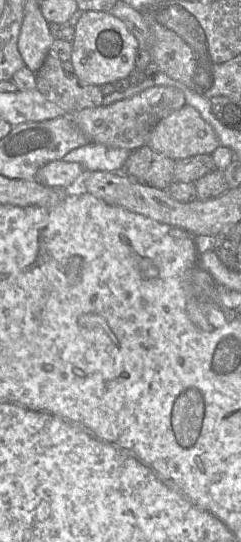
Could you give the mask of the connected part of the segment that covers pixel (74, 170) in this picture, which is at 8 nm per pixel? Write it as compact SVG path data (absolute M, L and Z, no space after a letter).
M54 160L39 170L35 180L53 188L73 189L83 172L79 163Z

